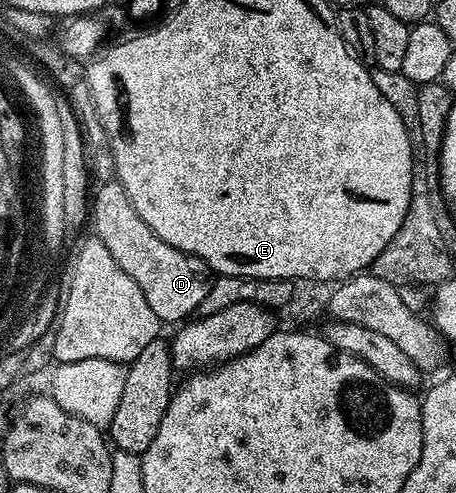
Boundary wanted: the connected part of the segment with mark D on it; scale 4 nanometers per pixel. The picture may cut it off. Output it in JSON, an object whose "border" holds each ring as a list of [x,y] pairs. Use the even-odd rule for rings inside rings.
{"border":[[[105,181],[99,188],[90,201],[90,225],[96,228],[93,229],[95,236],[106,243],[110,255],[114,255],[114,263],[142,287],[150,311],[158,315],[161,323],[187,322],[199,310],[202,299],[206,299],[206,291],[210,291],[214,280],[212,269],[202,259],[178,251],[170,247],[170,243],[158,239],[158,235],[142,223],[119,181]]]}

